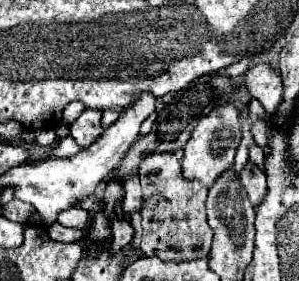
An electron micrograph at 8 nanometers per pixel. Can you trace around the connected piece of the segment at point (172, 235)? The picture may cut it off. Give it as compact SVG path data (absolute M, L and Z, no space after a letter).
M154 153L142 159L140 167L140 185L142 185L142 243L140 249L148 257L160 257L162 261L192 261L202 259L210 253L212 231L206 223L206 195L208 189L202 183L190 183L182 175L180 159L174 153Z

